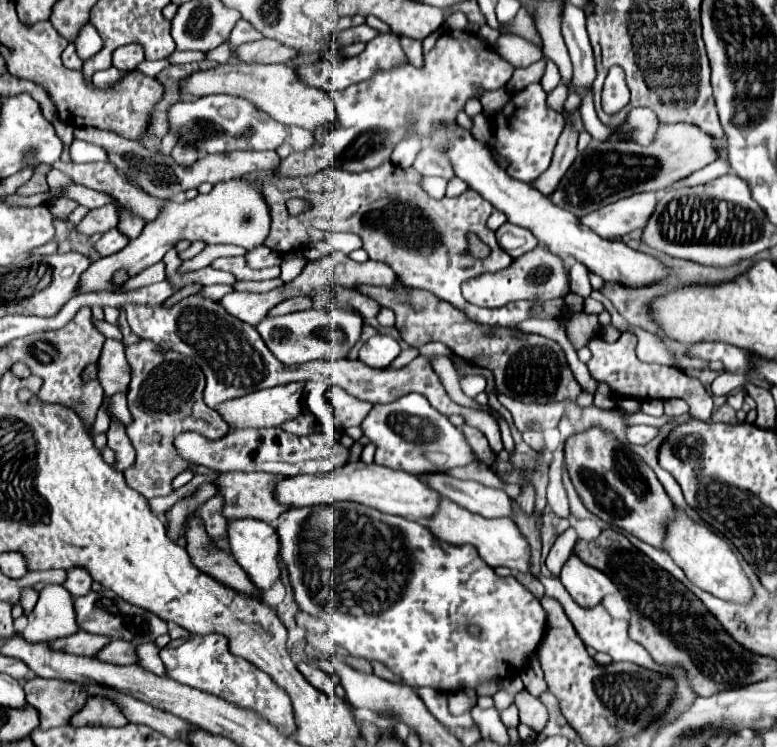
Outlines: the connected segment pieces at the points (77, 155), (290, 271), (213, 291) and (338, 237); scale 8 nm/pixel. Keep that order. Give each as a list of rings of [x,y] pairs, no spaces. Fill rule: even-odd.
[[[74,139],[72,147],[70,147],[70,155],[74,163],[88,163],[88,161],[108,161],[108,153],[102,151],[102,147],[84,143]]]
[[[288,253],[288,255],[282,255],[282,263],[280,263],[282,275],[280,275],[280,279],[282,279],[284,283],[292,281],[294,277],[298,277],[298,275],[302,273],[302,269],[306,267],[306,263],[308,263],[308,259],[306,259],[302,253]]]
[[[212,285],[212,287],[204,287],[204,291],[200,291],[200,295],[208,297],[208,299],[212,297],[214,301],[220,301],[224,295],[228,295],[232,291],[234,291],[232,285]]]
[[[328,233],[326,241],[328,241],[336,251],[342,251],[342,253],[346,253],[346,255],[362,247],[360,237],[358,237],[358,235],[352,235],[352,233]]]

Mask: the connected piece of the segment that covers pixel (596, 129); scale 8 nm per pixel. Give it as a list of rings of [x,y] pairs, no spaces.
[[[592,91],[586,93],[584,101],[582,101],[582,119],[584,119],[584,129],[598,141],[608,141],[612,137],[612,129],[602,125],[600,119],[596,117],[596,111],[594,111],[594,103],[592,103]]]

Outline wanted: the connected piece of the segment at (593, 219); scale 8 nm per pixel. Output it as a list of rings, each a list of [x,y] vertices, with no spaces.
[[[636,193],[602,207],[600,211],[584,215],[580,221],[604,239],[624,237],[634,229],[644,229],[658,199],[656,193]]]

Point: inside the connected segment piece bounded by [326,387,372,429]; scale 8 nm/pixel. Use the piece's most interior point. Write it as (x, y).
(349, 411)

